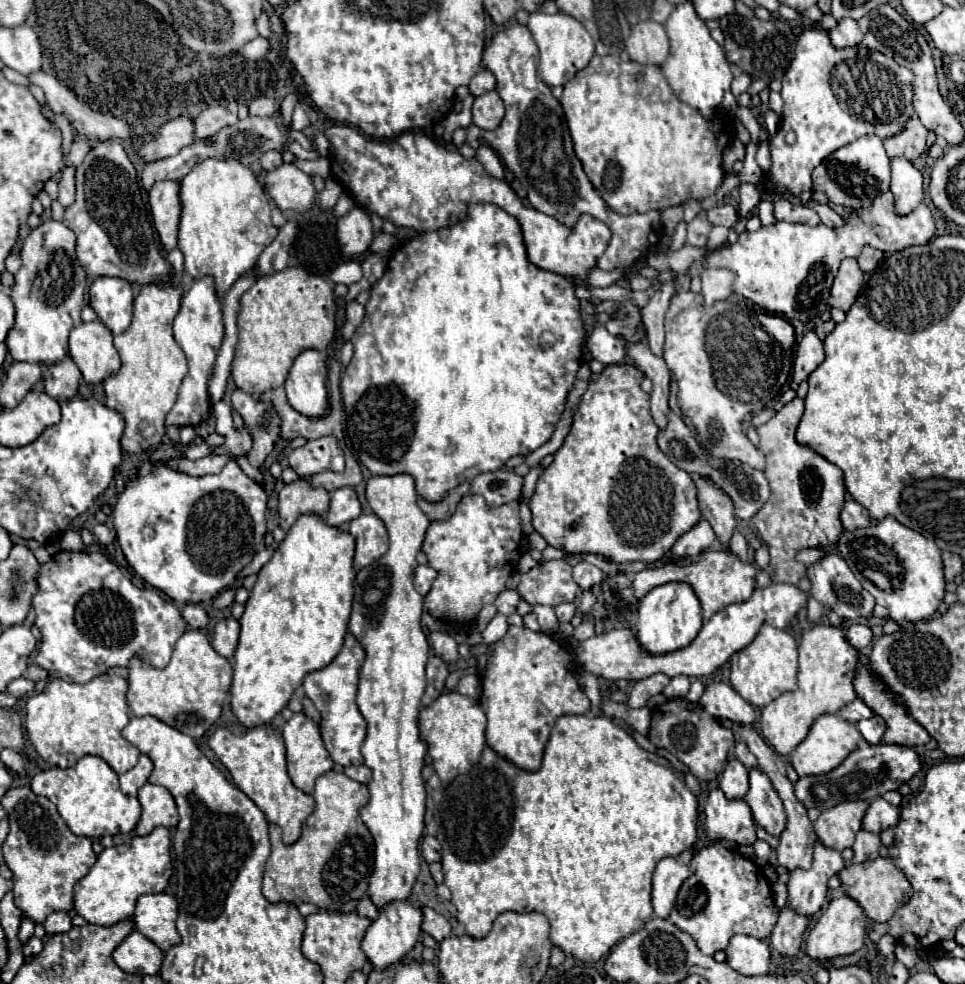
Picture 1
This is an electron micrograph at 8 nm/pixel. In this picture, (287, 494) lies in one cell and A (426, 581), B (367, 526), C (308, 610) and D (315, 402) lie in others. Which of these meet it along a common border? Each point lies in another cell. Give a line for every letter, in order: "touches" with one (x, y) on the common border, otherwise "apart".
A: apart
B: apart
C: touches (306, 513)
D: apart

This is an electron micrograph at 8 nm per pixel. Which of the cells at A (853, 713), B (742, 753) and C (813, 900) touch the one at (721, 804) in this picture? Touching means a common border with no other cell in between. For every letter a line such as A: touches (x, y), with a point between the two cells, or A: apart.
A: apart
B: apart
C: apart

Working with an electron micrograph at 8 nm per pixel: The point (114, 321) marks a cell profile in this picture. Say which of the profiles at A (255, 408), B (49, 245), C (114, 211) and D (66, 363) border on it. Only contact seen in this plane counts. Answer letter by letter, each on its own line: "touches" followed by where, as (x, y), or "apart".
A: apart
B: touches (87, 291)
C: touches (113, 276)
D: apart

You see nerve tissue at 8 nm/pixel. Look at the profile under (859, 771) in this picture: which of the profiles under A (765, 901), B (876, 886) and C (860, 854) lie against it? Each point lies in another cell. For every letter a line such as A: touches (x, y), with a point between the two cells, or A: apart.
A: apart
B: apart
C: apart

